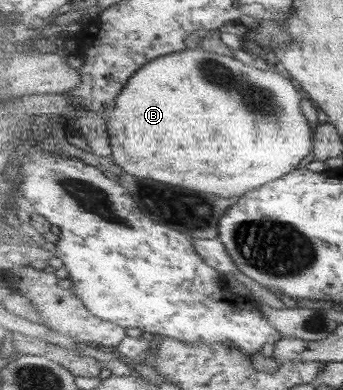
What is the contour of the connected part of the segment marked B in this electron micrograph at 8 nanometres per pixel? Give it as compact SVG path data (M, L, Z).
M201 48L187 49L149 62L145 68L141 68L139 72L133 75L133 78L130 78L128 85L116 98L115 112L107 115L107 130L109 138L113 142L111 146L113 146L115 162L121 168L125 168L129 174L135 174L135 176L141 176L141 178L153 178L157 182L165 182L165 184L173 184L173 186L193 188L193 190L211 192L211 194L223 194L225 198L233 196L233 194L241 196L241 194L250 193L257 187L277 180L277 178L281 178L299 168L300 162L305 158L310 158L314 149L312 126L309 125L303 110L301 110L301 92L291 80L283 78L285 72L282 69L275 73L275 71L263 71L253 68L253 66L253 63L244 64L231 56L217 52L207 52L207 50Z

